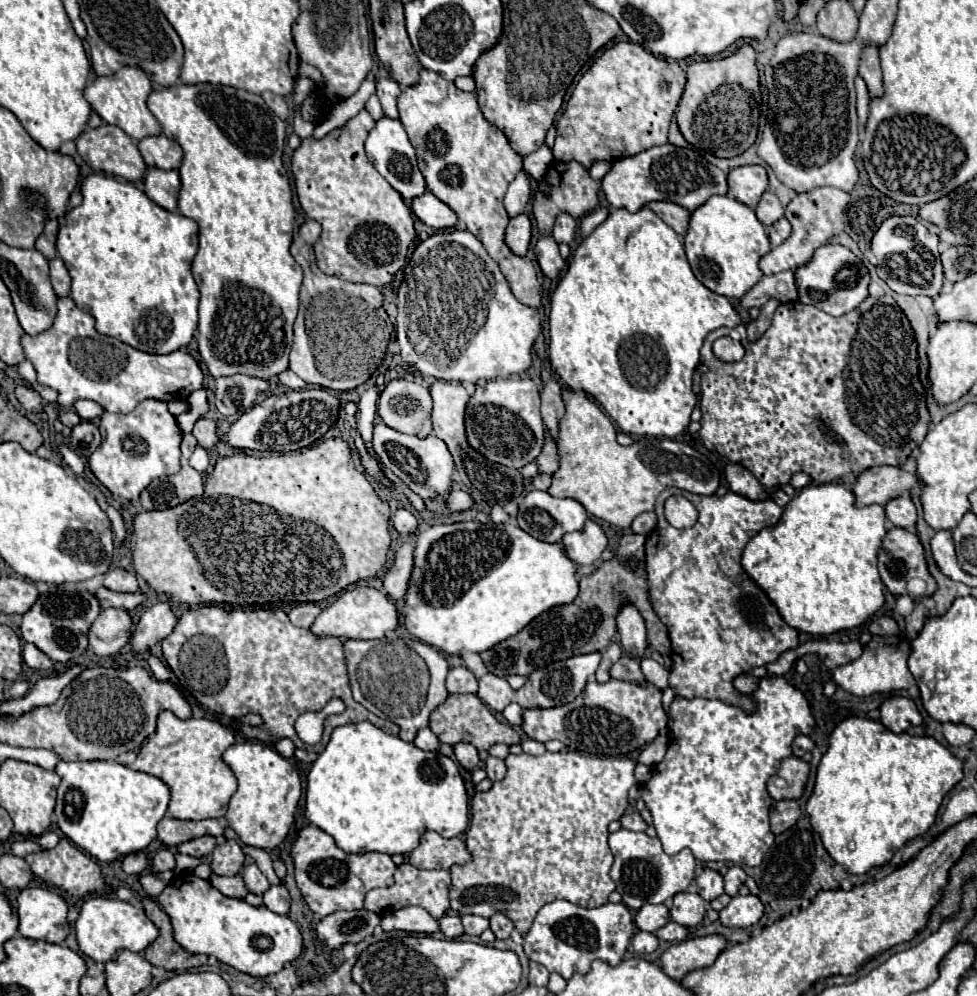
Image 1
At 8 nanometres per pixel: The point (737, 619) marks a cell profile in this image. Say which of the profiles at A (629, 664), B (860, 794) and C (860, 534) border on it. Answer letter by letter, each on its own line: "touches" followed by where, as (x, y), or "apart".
A: apart
B: apart
C: touches (758, 584)

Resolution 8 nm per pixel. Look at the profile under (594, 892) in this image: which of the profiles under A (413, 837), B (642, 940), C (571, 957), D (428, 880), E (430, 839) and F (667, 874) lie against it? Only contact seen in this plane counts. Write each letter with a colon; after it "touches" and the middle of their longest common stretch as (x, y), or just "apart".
A: touches (468, 813)
B: apart
C: touches (565, 900)
D: touches (448, 889)
E: touches (469, 854)
F: touches (612, 862)

